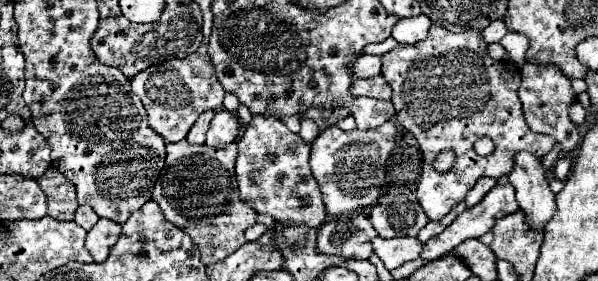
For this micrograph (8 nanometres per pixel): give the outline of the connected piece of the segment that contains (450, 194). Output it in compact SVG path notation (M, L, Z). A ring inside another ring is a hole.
M440 25L430 27L428 39L416 43L414 47L400 45L382 59L382 75L392 89L392 103L396 109L396 123L410 131L418 141L418 151L394 151L388 165L386 165L386 183L388 185L410 185L414 183L414 193L428 215L428 219L438 221L442 219L452 207L464 201L466 193L474 187L480 177L502 177L512 171L512 159L518 151L530 151L538 159L542 159L552 147L554 139L548 135L534 133L524 119L522 103L518 99L518 85L520 73L512 61L496 61L488 57L486 43L482 39L480 29L468 29L462 33L452 33ZM480 137L490 137L496 145L496 151L488 157L480 157L474 151L474 143ZM444 149L454 149L456 165L446 175L432 169L432 161Z

